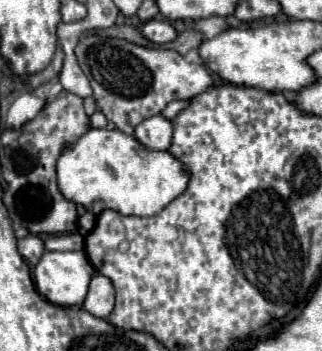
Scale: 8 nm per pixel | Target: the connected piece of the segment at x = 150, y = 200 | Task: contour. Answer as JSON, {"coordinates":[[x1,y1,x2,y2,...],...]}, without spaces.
{"coordinates":[[90,128,58,160,58,186,66,200,100,214,110,208,130,216,154,216,188,188,190,174,168,150,150,150,120,130]]}

